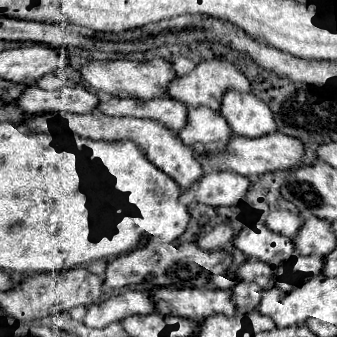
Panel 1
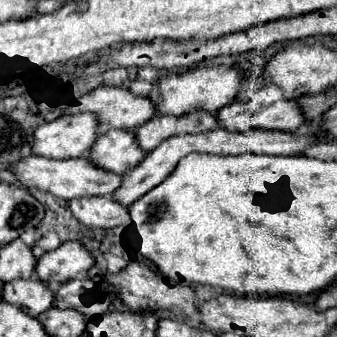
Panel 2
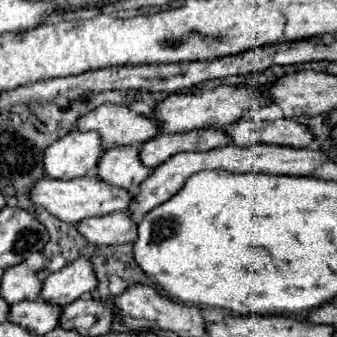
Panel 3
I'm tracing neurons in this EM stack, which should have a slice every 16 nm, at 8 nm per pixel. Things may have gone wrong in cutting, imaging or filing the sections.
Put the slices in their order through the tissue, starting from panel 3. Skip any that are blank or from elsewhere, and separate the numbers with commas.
3, 2, 1

